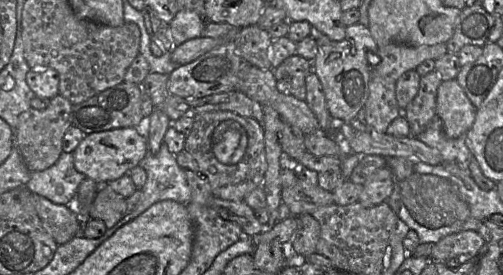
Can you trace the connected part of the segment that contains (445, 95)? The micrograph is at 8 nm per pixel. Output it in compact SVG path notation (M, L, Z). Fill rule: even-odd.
M455 79L442 81L437 90L436 114L443 123L449 139L461 136L472 127L477 108L471 103Z

